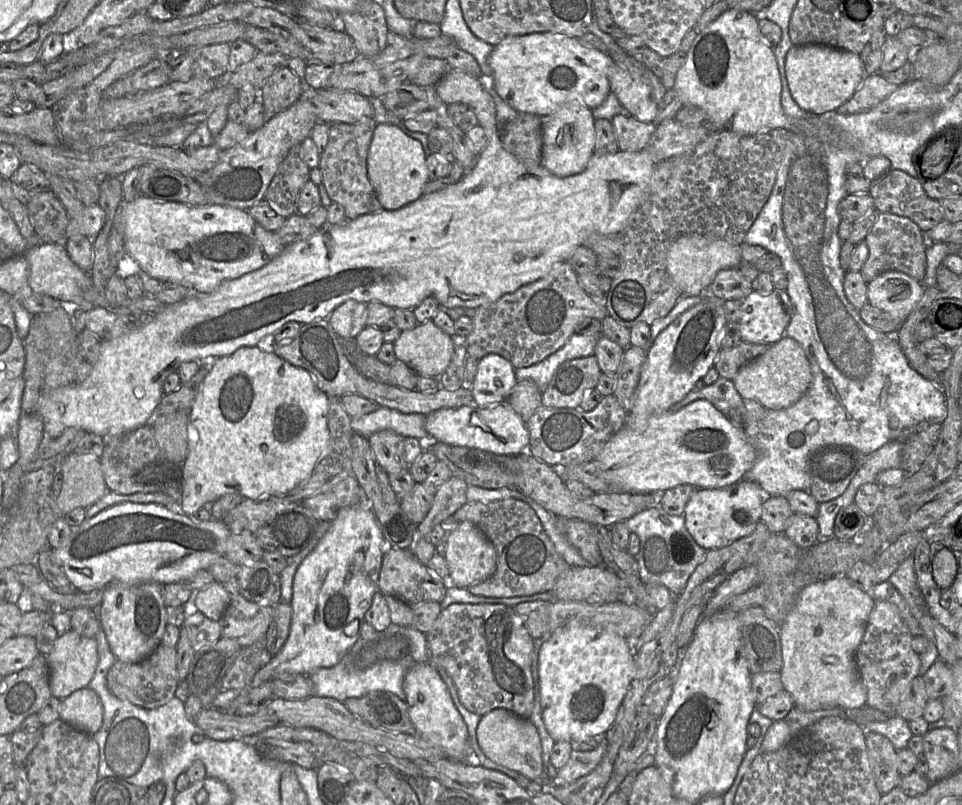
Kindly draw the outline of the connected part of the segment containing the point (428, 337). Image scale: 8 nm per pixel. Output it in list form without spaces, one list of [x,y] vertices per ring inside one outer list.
[[[433,320],[402,331],[393,344],[396,359],[420,376],[438,379],[449,365],[455,347],[452,336],[437,327]]]

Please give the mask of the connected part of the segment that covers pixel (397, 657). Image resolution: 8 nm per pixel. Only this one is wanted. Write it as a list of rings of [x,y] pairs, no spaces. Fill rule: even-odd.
[[[391,623],[385,630],[376,631],[372,639],[359,638],[335,666],[318,669],[309,677],[313,684],[313,695],[319,697],[331,697],[344,702],[373,691],[386,691],[406,701],[403,691],[406,673],[415,664],[429,660],[426,634],[413,626],[403,627]]]

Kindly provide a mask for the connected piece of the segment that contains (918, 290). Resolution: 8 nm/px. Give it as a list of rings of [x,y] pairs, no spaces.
[[[886,271],[868,283],[868,300],[873,307],[903,323],[925,292],[925,286],[899,271]]]

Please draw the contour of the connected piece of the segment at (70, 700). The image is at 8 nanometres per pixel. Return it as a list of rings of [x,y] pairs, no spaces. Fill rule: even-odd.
[[[89,687],[74,691],[61,701],[60,719],[90,735],[103,723],[103,705],[97,693]]]

